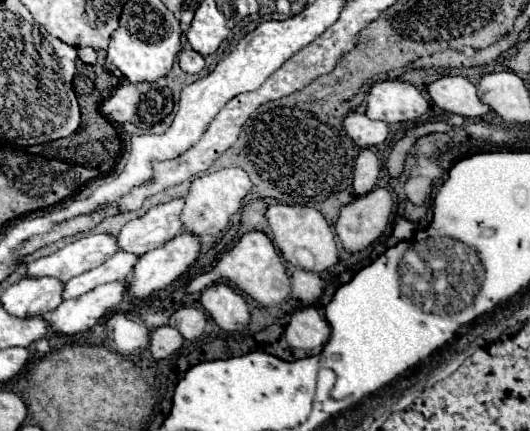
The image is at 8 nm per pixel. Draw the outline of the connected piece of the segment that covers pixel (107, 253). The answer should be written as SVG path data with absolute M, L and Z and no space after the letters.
M90 233L88 237L76 239L74 243L64 245L56 253L32 261L28 265L28 275L44 277L52 275L60 281L68 281L84 271L90 271L102 265L108 257L112 257L120 247L116 245L114 233Z

